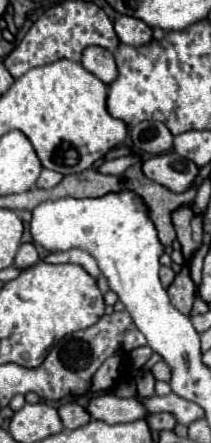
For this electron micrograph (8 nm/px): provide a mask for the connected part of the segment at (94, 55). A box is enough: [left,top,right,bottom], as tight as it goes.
[82,46,118,84]

